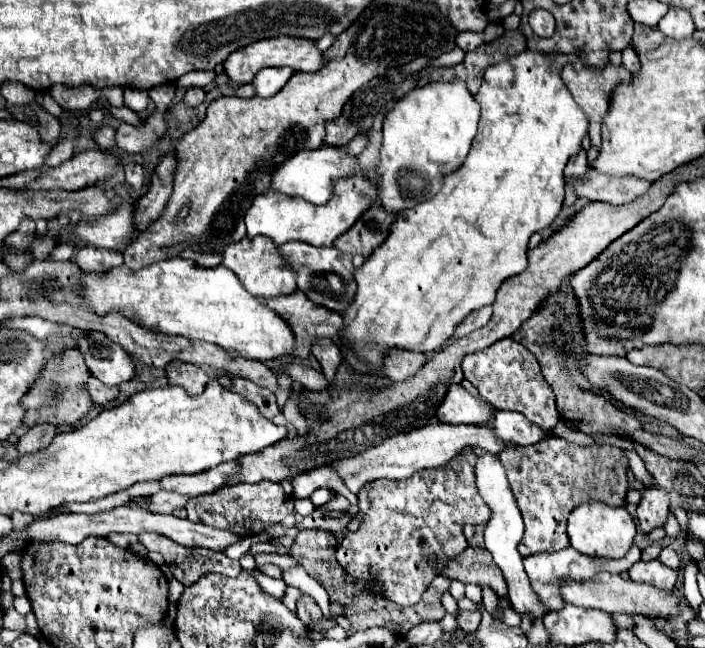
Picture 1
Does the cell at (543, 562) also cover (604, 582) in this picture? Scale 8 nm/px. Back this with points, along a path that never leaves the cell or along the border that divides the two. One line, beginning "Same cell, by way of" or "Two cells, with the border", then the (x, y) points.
Two cells, with the border (565, 604), (564, 600), (561, 600), (559, 594), (559, 586), (563, 580), (589, 579), (601, 572), (620, 574)

